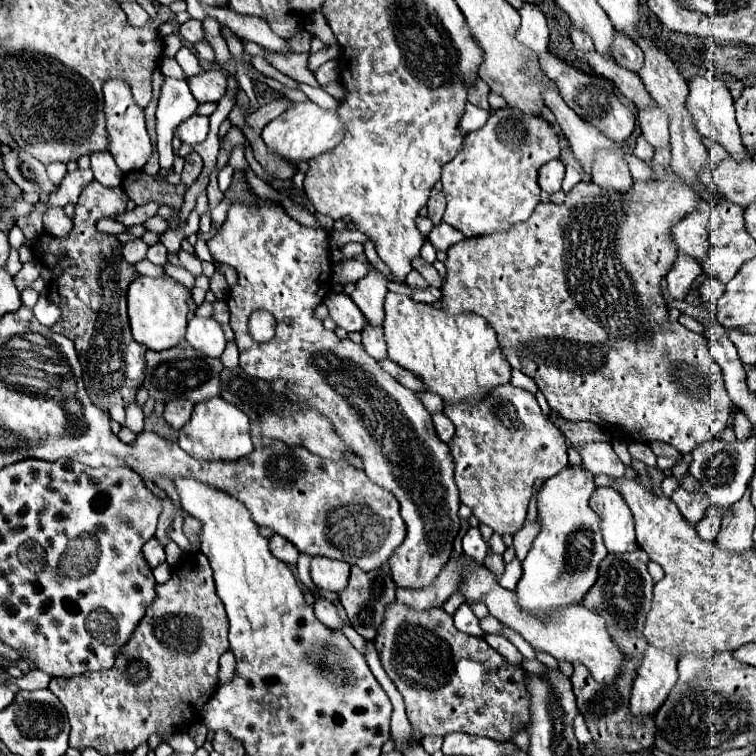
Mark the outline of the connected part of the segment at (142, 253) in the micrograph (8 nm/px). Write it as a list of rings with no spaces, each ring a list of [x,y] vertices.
[[[134,239],[134,241],[122,243],[122,257],[128,263],[136,263],[136,261],[144,259],[146,257],[146,251],[148,251],[148,245],[142,239]]]

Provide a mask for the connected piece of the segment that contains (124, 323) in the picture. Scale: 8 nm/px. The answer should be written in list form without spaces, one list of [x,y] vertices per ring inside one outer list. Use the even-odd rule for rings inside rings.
[[[92,181],[80,193],[76,203],[72,233],[66,239],[42,235],[40,243],[34,247],[36,259],[50,269],[58,265],[58,251],[76,261],[74,269],[64,271],[48,285],[48,297],[62,309],[62,315],[54,323],[52,331],[68,337],[74,343],[88,397],[92,397],[92,403],[102,411],[108,411],[112,405],[126,407],[132,403],[136,399],[138,387],[144,381],[146,347],[134,341],[126,313],[128,285],[138,279],[140,273],[134,269],[134,265],[128,265],[120,257],[120,243],[116,237],[96,231],[96,221],[100,217],[124,213],[126,203],[128,195],[122,189],[110,189],[98,181]]]

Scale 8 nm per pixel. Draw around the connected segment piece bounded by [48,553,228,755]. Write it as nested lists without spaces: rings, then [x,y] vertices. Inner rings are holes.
[[[197,553],[192,559],[188,561],[180,561],[180,565],[174,567],[172,571],[172,577],[170,581],[166,581],[164,585],[158,585],[158,597],[154,599],[154,603],[146,609],[146,615],[144,619],[138,623],[136,631],[132,633],[130,641],[120,649],[118,657],[116,657],[116,663],[112,669],[104,669],[104,671],[94,671],[94,673],[84,673],[84,675],[78,675],[78,677],[70,677],[70,679],[52,679],[48,689],[60,699],[60,703],[66,707],[66,713],[68,713],[68,719],[70,719],[70,725],[72,725],[72,731],[70,731],[70,747],[78,749],[78,751],[84,751],[88,747],[96,749],[98,753],[102,755],[114,755],[114,753],[130,753],[134,751],[138,745],[146,743],[148,737],[152,733],[156,733],[158,737],[162,737],[166,731],[170,729],[182,729],[186,727],[186,723],[194,723],[200,719],[200,713],[202,713],[202,707],[210,701],[210,697],[214,695],[216,691],[216,685],[218,685],[218,659],[222,653],[228,651],[228,619],[226,619],[226,611],[224,611],[224,605],[222,601],[216,597],[216,591],[214,591],[214,579],[212,579],[212,569],[210,569],[210,563],[206,559],[206,555],[203,553]],[[178,645],[184,645],[184,653],[182,651],[176,651]]]

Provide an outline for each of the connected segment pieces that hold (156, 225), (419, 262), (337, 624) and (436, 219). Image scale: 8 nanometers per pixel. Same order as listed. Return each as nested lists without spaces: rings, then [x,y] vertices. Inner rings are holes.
[[[154,215],[152,219],[148,219],[148,221],[144,223],[144,229],[146,229],[146,231],[154,231],[154,233],[160,235],[160,233],[164,233],[164,231],[168,229],[168,223],[166,223],[166,219]]]
[[[416,257],[416,259],[412,261],[412,267],[414,267],[432,287],[438,287],[438,289],[440,289],[440,287],[444,285],[444,279],[440,277],[440,273],[438,273],[430,263],[426,263],[422,257]]]
[[[318,597],[314,601],[314,615],[330,629],[340,629],[342,627],[342,619],[338,615],[338,609],[336,605],[332,605],[328,599],[324,597]]]
[[[432,189],[430,191],[430,199],[426,203],[428,207],[428,219],[438,225],[442,221],[442,215],[444,215],[444,209],[446,209],[446,199],[444,199],[444,193],[442,191],[436,191]]]

